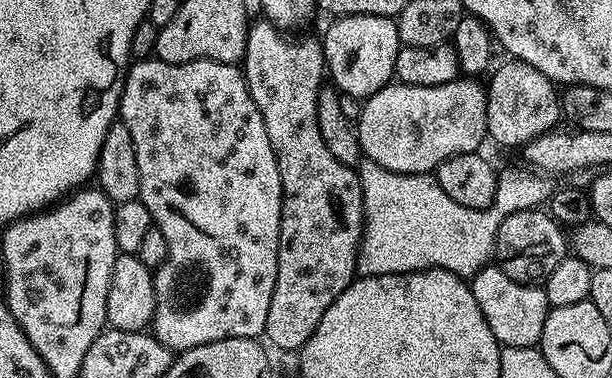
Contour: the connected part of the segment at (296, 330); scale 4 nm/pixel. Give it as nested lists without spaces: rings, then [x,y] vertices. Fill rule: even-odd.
[[[250,22],[243,70],[247,89],[259,113],[263,113],[263,125],[267,125],[267,137],[271,137],[271,149],[275,149],[283,185],[275,293],[271,293],[271,309],[267,309],[264,338],[270,339],[281,351],[297,353],[311,333],[315,333],[319,321],[323,321],[323,313],[327,313],[335,297],[353,284],[357,275],[361,230],[365,228],[365,210],[361,204],[361,182],[356,170],[335,161],[327,145],[323,145],[323,133],[319,133],[317,102],[327,75],[322,40],[305,35],[309,33],[286,33],[274,23],[260,22]]]

